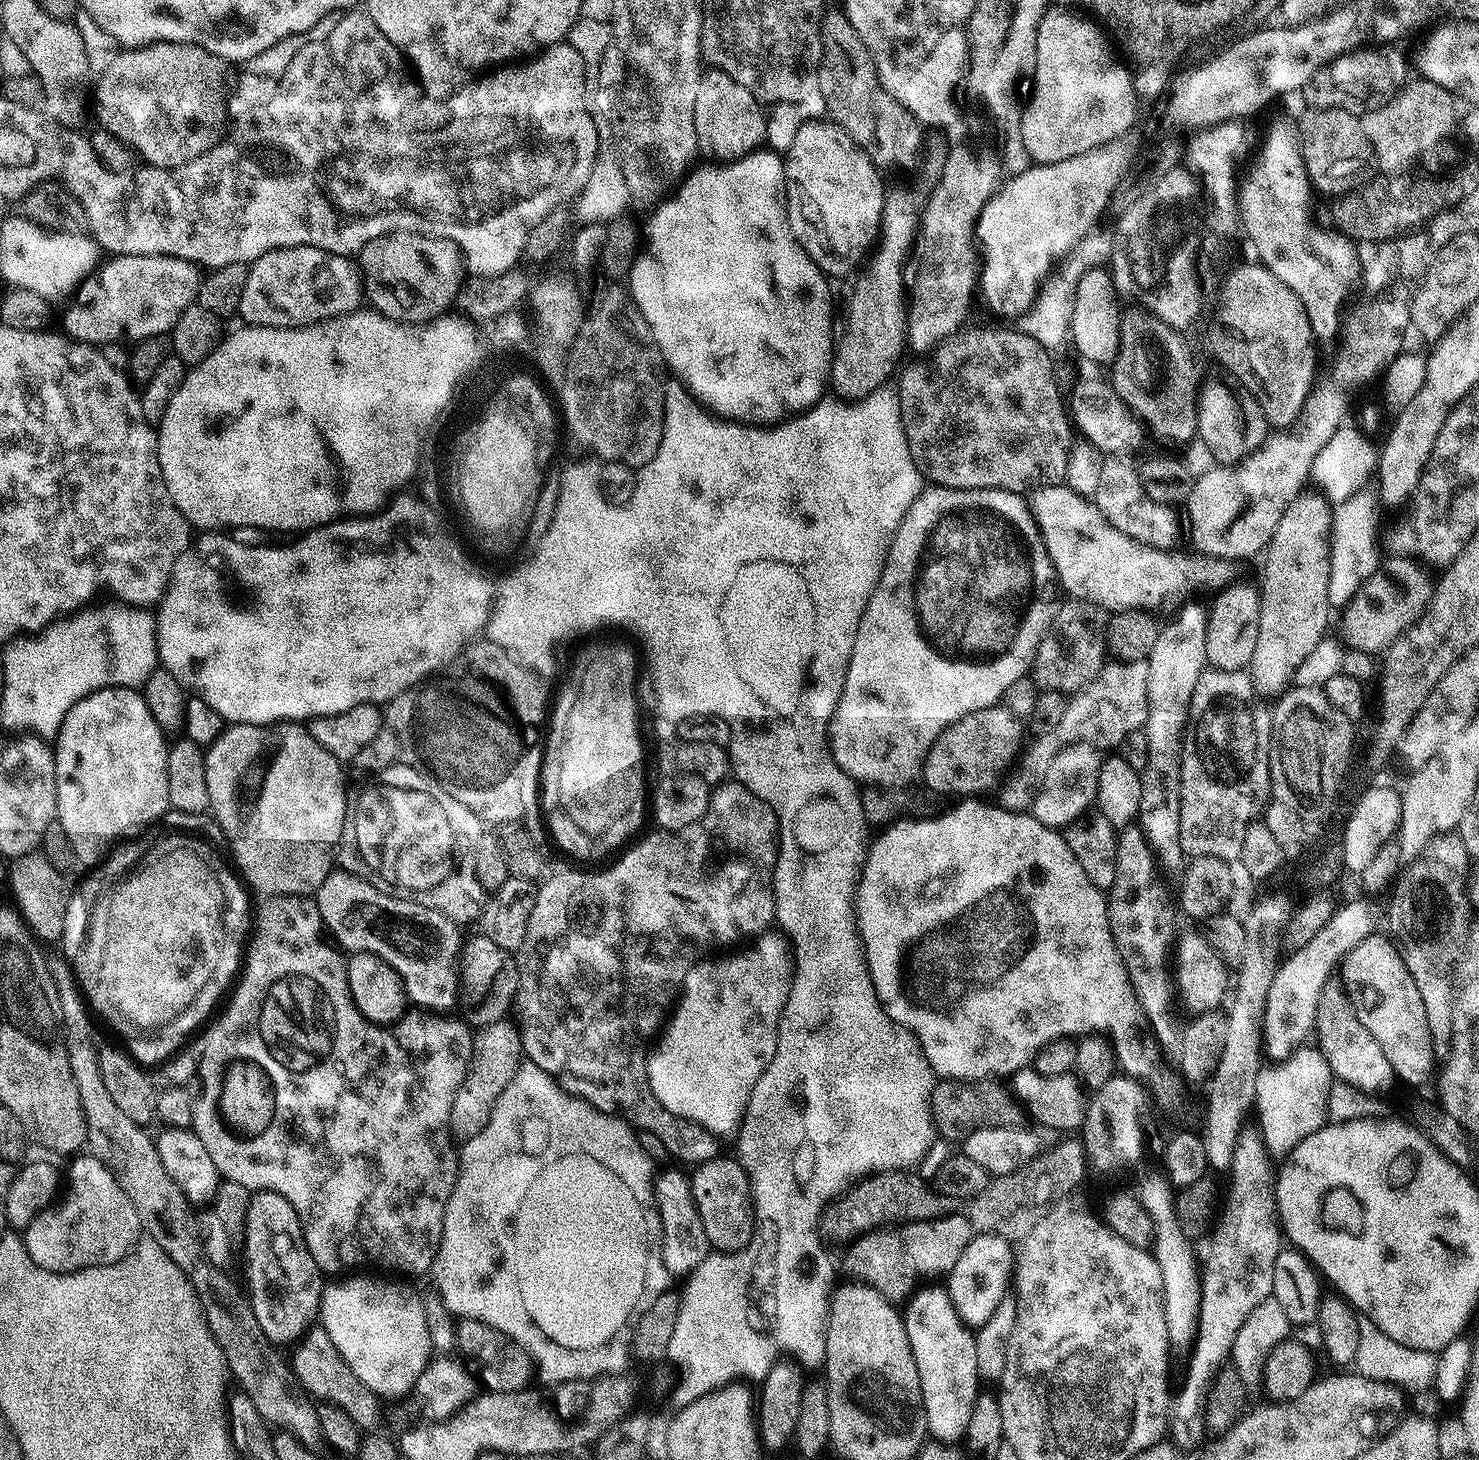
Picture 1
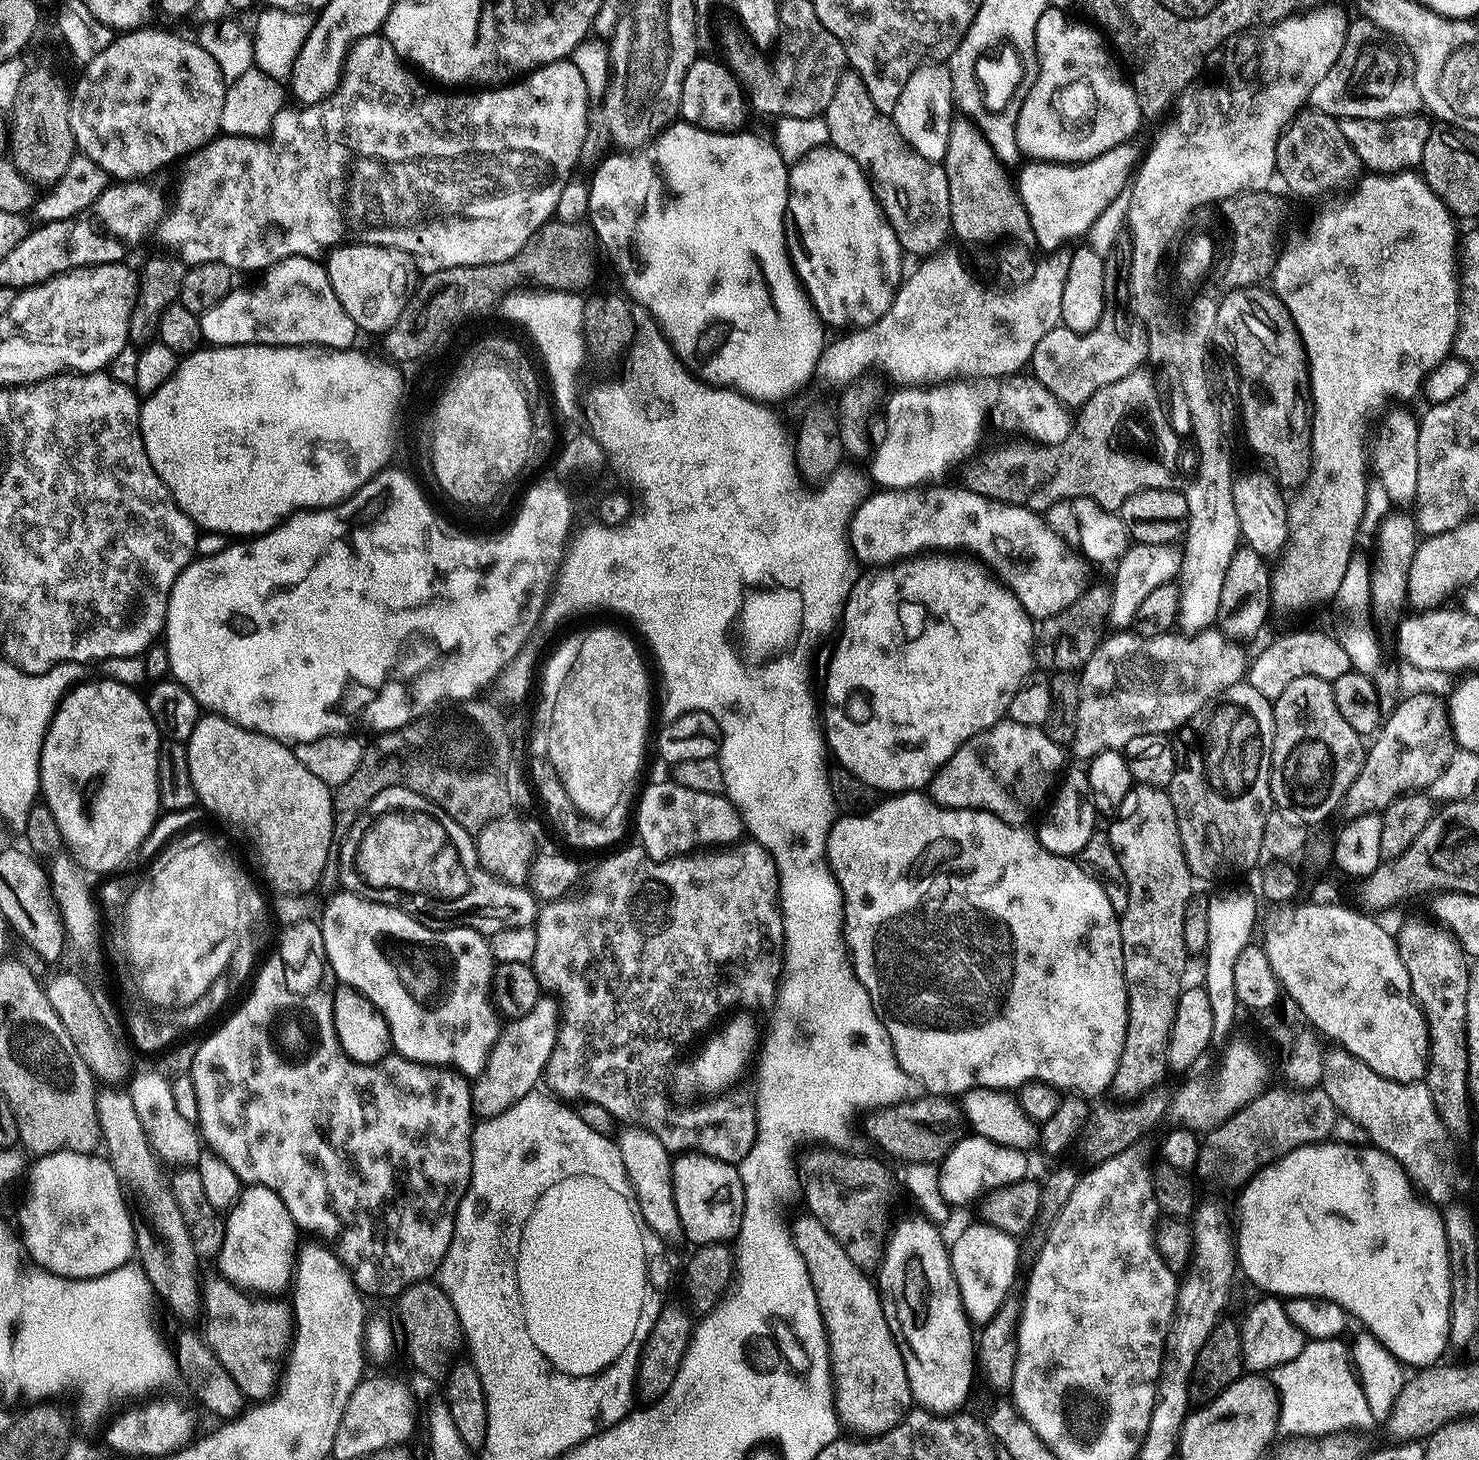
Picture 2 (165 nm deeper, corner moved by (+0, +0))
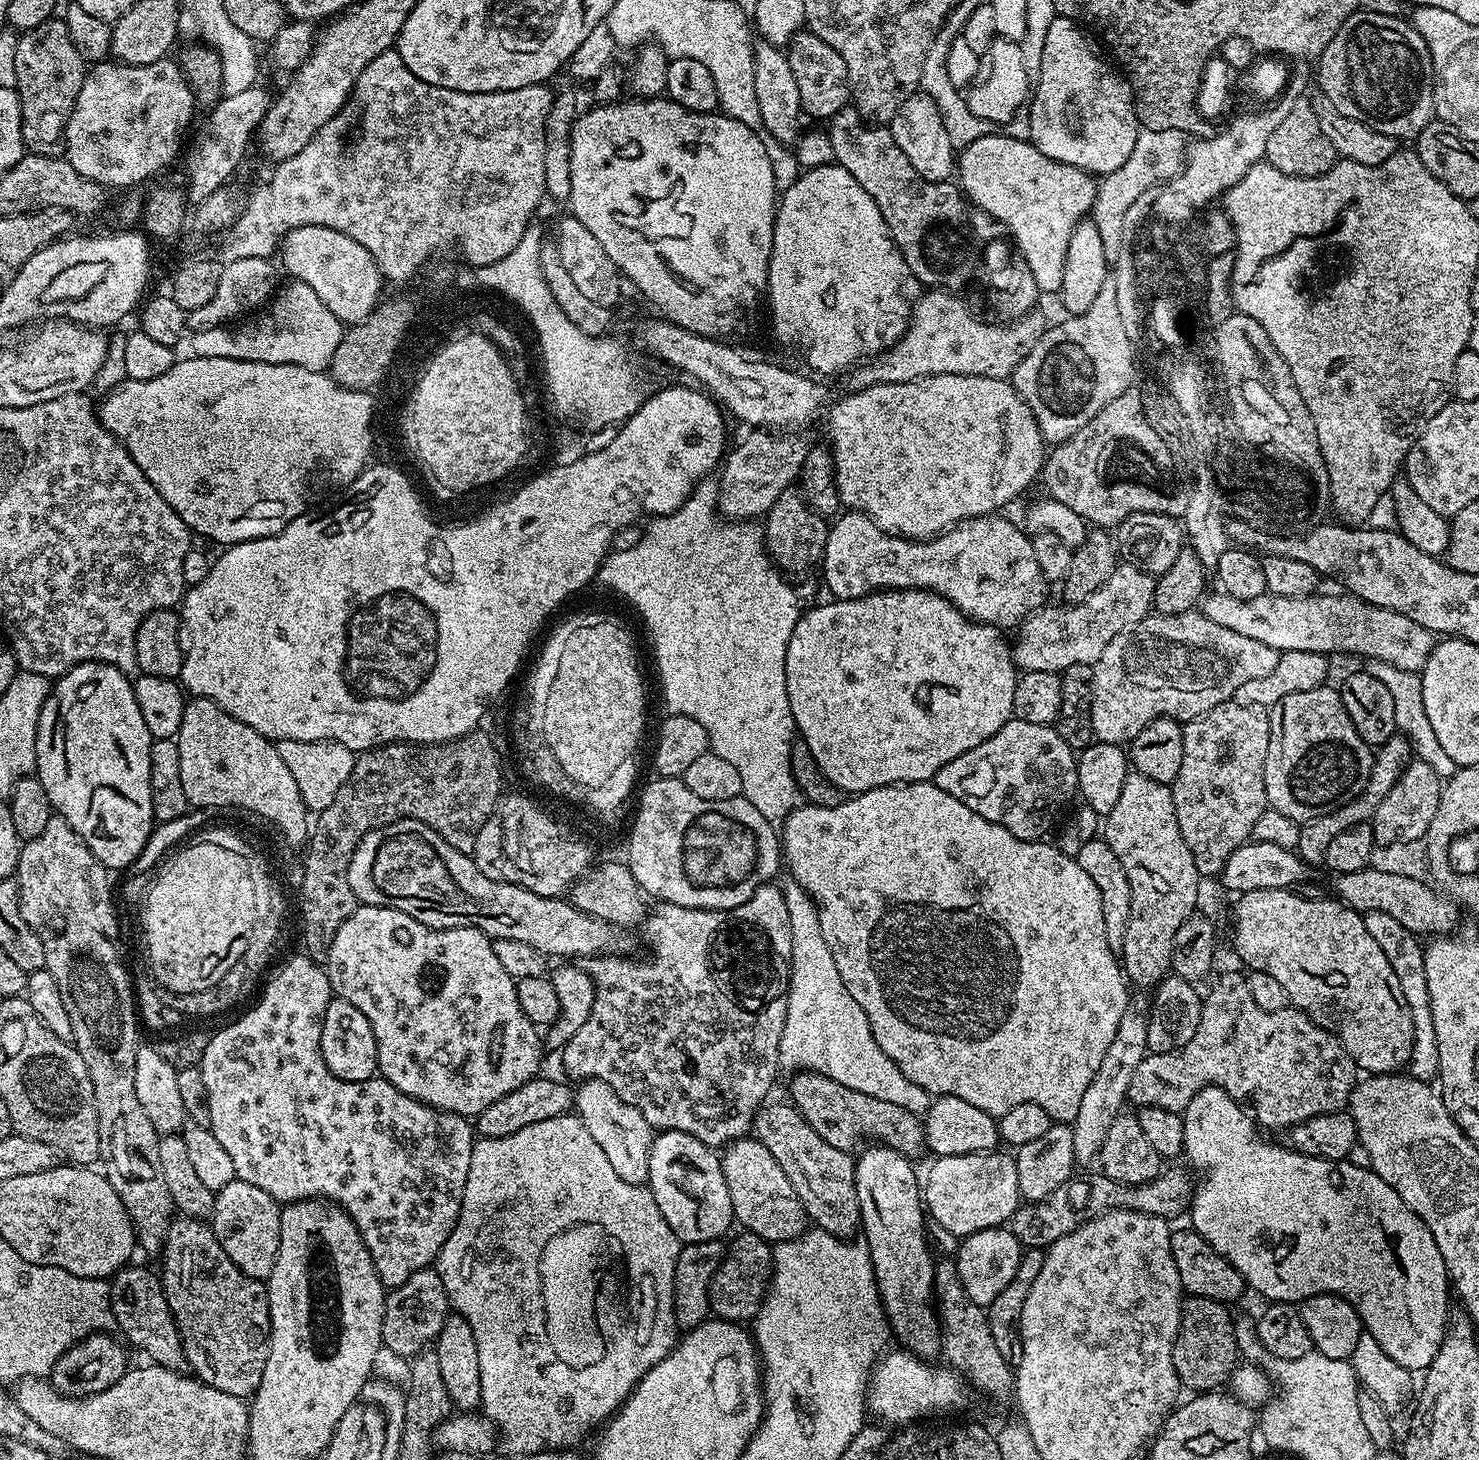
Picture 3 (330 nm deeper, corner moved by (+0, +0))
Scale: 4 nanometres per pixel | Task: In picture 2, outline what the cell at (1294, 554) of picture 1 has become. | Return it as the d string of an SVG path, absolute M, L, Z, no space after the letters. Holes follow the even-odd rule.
M1405 170L1403 172L1394 172L1391 174L1368 174L1363 177L1355 185L1352 197L1345 202L1341 208L1334 208L1330 212L1324 213L1322 216L1318 217L1313 224L1308 224L1306 231L1312 235L1312 238L1302 238L1302 246L1298 246L1298 250L1293 250L1291 246L1285 247L1280 253L1280 259L1276 262L1276 269L1272 271L1270 277L1271 287L1274 289L1277 296L1284 303L1284 309L1290 314L1290 318L1294 322L1296 327L1296 333L1300 335L1300 341L1304 343L1304 355L1308 362L1308 382L1310 385L1310 419L1312 421L1312 447L1310 449L1311 453L1311 464L1308 467L1307 478L1295 489L1296 497L1293 500L1289 499L1287 501L1287 517L1288 517L1288 540L1285 542L1284 547L1280 549L1278 553L1278 559L1280 561L1275 565L1274 563L1270 568L1270 604L1273 609L1276 608L1280 612L1300 612L1303 608L1312 608L1315 604L1324 604L1333 599L1338 590L1338 586L1342 586L1342 578L1346 572L1346 566L1348 565L1349 558L1354 554L1354 548L1352 548L1352 539L1356 536L1356 531L1360 528L1360 511L1364 508L1364 468L1366 472L1366 452L1360 449L1360 432L1356 429L1356 423L1360 420L1360 415L1363 412L1368 412L1374 407L1378 401L1381 400L1385 394L1394 394L1396 396L1412 396L1421 389L1422 381L1425 375L1436 368L1442 361L1447 360L1450 353L1452 352L1452 339L1456 336L1456 326L1459 319L1459 314L1461 307L1458 305L1458 270L1455 264L1456 256L1454 251L1458 246L1458 232L1456 236L1456 228L1452 223L1454 223L1454 217L1451 212L1448 211L1448 207L1441 202L1440 199L1436 197L1434 193L1430 190L1430 186L1424 181L1423 175L1417 174L1412 170Z

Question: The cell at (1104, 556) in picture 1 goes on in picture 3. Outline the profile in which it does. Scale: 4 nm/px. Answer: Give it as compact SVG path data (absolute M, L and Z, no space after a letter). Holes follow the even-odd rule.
M844 510L831 521L824 547L824 584L837 600L853 600L893 588L925 588L945 596L959 612L1001 630L1015 629L1046 604L1046 579L1032 549L1033 537L1004 514L972 516L930 540L905 540L881 530L864 512Z

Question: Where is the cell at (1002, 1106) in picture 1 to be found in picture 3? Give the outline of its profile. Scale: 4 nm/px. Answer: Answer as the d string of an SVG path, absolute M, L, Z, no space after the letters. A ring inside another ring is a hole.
M800 1070L793 1076L796 1077L788 1088L789 1094L792 1095L791 1103L800 1111L808 1127L814 1130L814 1134L818 1134L818 1138L826 1138L830 1146L838 1146L838 1150L843 1152L855 1153L865 1141L875 1142L890 1146L909 1158L916 1158L920 1151L925 1151L924 1122L917 1113L902 1110L902 1106L894 1106L894 1102L882 1102L882 1098L870 1098L870 1094L862 1094L862 1090L850 1090L850 1086L842 1086L842 1082L834 1082L834 1078L824 1076L821 1072Z

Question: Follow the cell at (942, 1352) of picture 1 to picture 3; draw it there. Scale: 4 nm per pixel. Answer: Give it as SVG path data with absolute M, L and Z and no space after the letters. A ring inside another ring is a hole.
M869 1143L855 1157L855 1162L856 1203L860 1206L862 1236L864 1232L868 1239L867 1259L876 1276L891 1335L895 1339L897 1336L904 1343L901 1345L915 1356L939 1357L942 1324L934 1307L936 1271L934 1256L928 1253L928 1240L924 1237L926 1208L922 1203L921 1177L916 1177L909 1157L885 1144Z

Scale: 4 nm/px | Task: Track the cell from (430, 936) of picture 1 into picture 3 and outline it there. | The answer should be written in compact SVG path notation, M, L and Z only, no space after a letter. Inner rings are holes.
M373 904L358 906L350 914L350 918L346 918L342 926L338 926L338 934L334 934L334 942L326 957L326 971L328 981L332 983L333 993L339 999L350 1002L350 1006L358 1006L358 1010L362 1010L362 1014L370 1018L370 1026L374 1030L376 1067L379 1075L407 1096L421 1100L432 1108L441 1108L444 1112L476 1118L492 1102L541 1075L540 1059L545 1052L541 1033L540 1036L536 1033L539 1032L537 1025L524 1013L516 993L516 981L510 974L506 974L506 970L502 970L502 962L498 962L498 954L494 954L492 949L492 940L476 928L428 928L422 922L410 918L410 914L402 914L393 908L379 908Z

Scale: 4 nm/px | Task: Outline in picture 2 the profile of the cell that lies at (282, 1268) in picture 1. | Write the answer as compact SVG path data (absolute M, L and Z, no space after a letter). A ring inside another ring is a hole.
M247 1185L236 1205L226 1212L224 1241L218 1257L219 1275L234 1287L264 1298L287 1293L296 1270L296 1235L296 1223L290 1218L290 1210L286 1210L282 1198L266 1186Z

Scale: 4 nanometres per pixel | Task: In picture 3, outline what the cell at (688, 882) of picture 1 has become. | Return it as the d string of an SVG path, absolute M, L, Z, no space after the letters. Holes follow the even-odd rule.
M772 882L762 885L753 891L752 897L745 904L725 912L687 908L684 904L657 903L657 908L647 913L642 924L642 928L648 931L648 948L652 951L649 960L627 960L630 958L624 954L605 954L599 958L589 959L586 971L596 986L594 1006L590 1010L590 1018L582 1022L582 1030L578 1030L578 1034L574 1034L574 1038L570 1038L562 1049L564 1068L576 1082L606 1082L624 1102L630 1102L630 1106L637 1108L642 1118L646 1118L646 1122L654 1130L684 1131L715 1150L723 1149L733 1140L745 1139L756 1124L756 1113L769 1099L768 1091L776 1080L776 1068L781 1067L780 1043L788 1005L792 935L790 914L786 910L784 897L785 889L775 888L774 885Z

